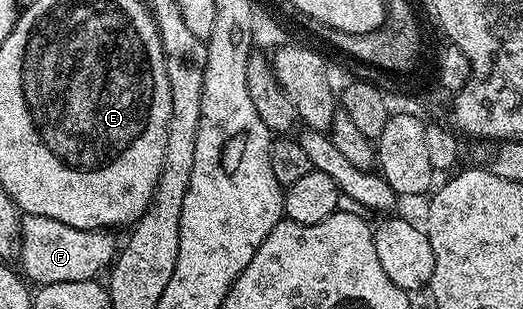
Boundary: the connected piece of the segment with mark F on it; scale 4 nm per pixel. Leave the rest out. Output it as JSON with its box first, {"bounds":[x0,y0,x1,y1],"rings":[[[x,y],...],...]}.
{"bounds":[19,214,118,286],"rings":[[[24,214],[20,219],[19,269],[29,283],[36,282],[40,286],[93,281],[99,270],[107,271],[111,267],[118,253],[118,241],[112,234],[115,233],[108,230],[70,228],[70,224],[50,220],[50,216]]]}

